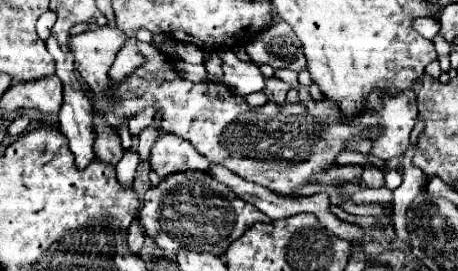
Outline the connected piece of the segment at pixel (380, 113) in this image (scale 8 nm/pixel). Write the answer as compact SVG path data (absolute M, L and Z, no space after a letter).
M140 43L140 51L146 57L146 65L116 89L118 105L104 109L106 123L118 131L124 119L130 119L146 107L154 107L156 113L160 111L160 127L166 133L190 141L210 163L228 167L242 179L264 185L278 195L292 195L292 189L308 185L314 173L334 167L332 161L344 149L344 141L376 125L382 127L382 133L374 139L374 155L380 159L398 157L408 149L410 131L418 117L416 93L412 91L408 97L404 93L396 97L378 97L372 93L368 97L368 111L350 123L340 123L340 109L328 99L298 105L266 103L262 107L250 107L244 103L244 97L230 93L224 83L192 83L184 79L174 71L172 59L156 45Z

